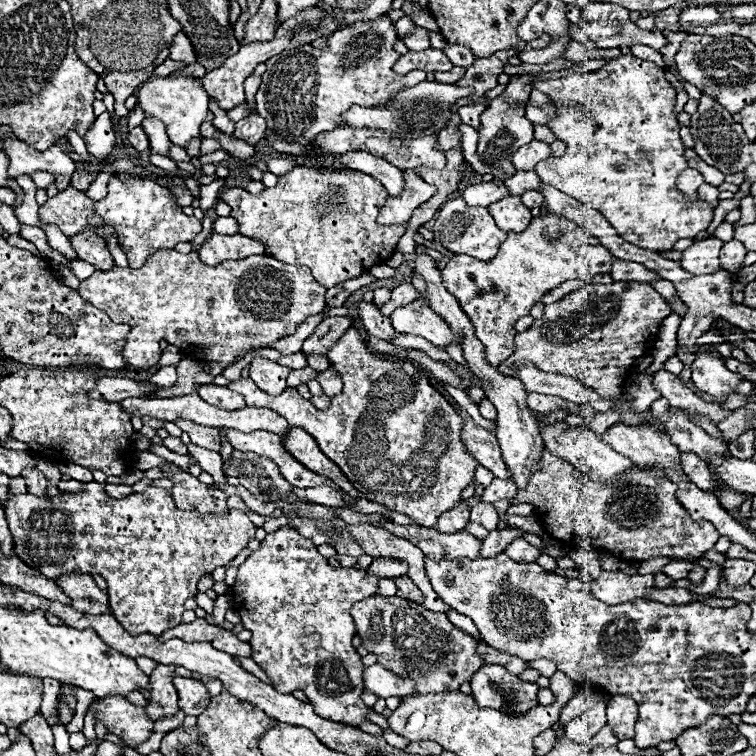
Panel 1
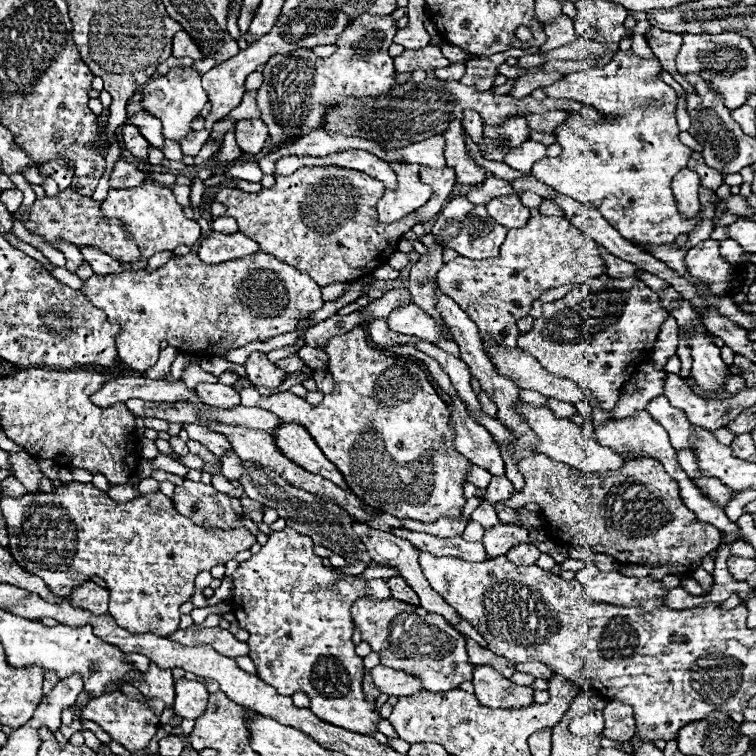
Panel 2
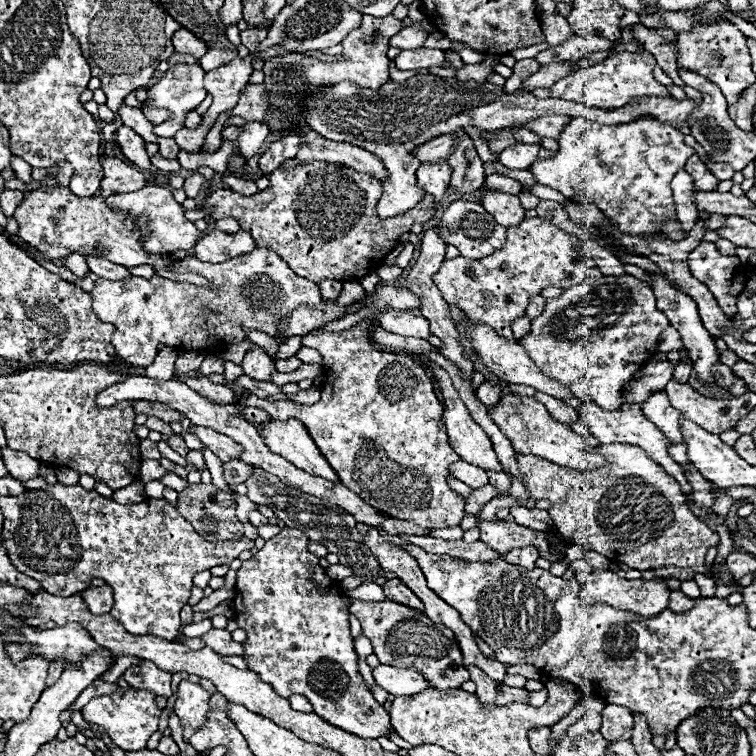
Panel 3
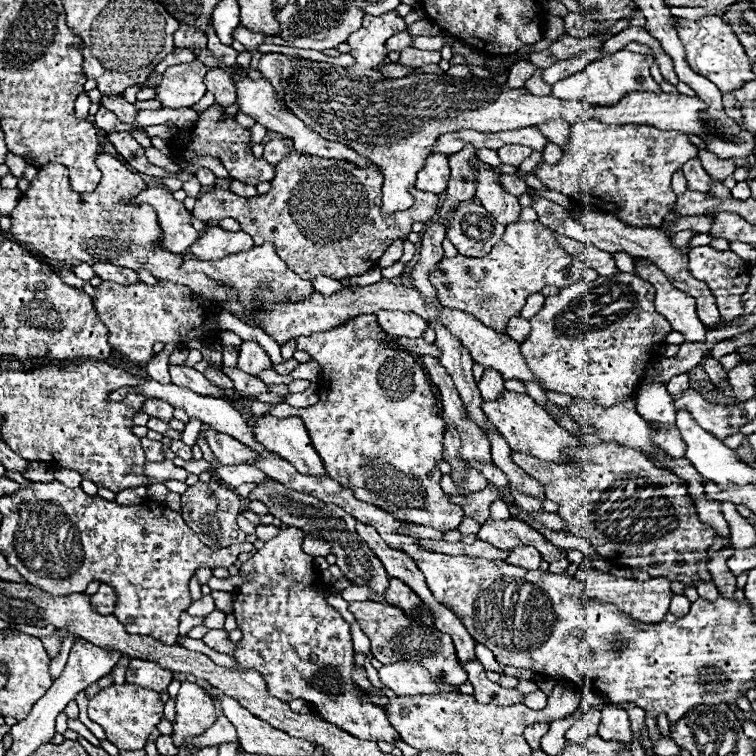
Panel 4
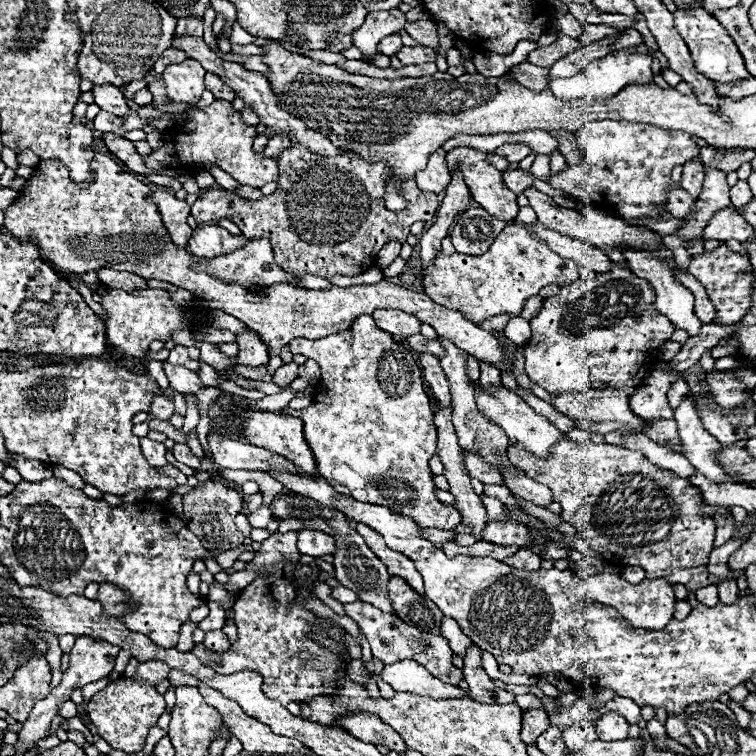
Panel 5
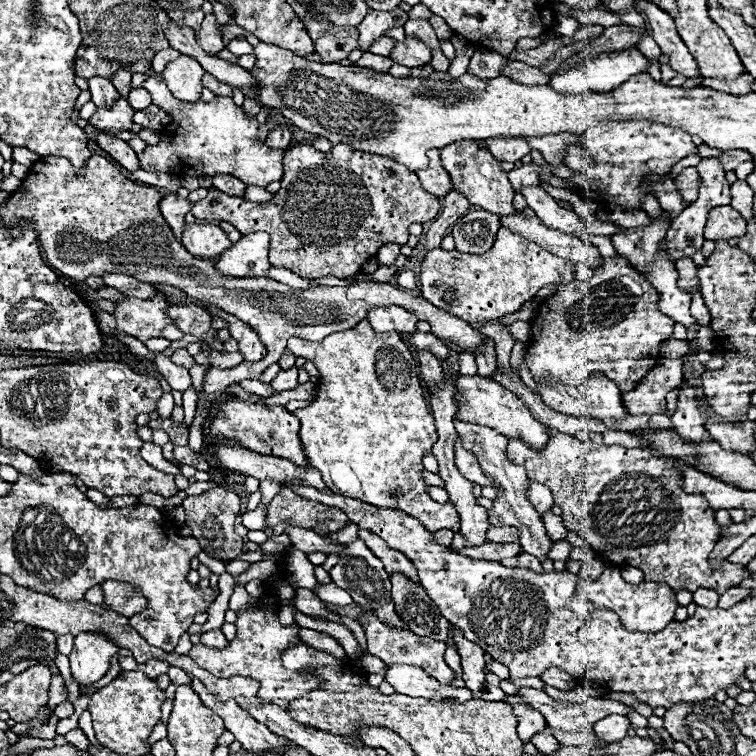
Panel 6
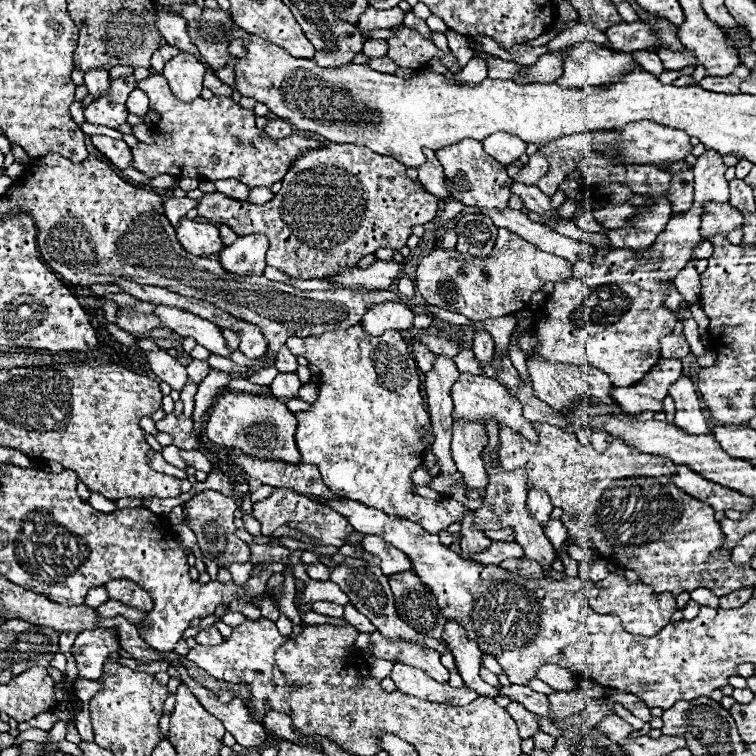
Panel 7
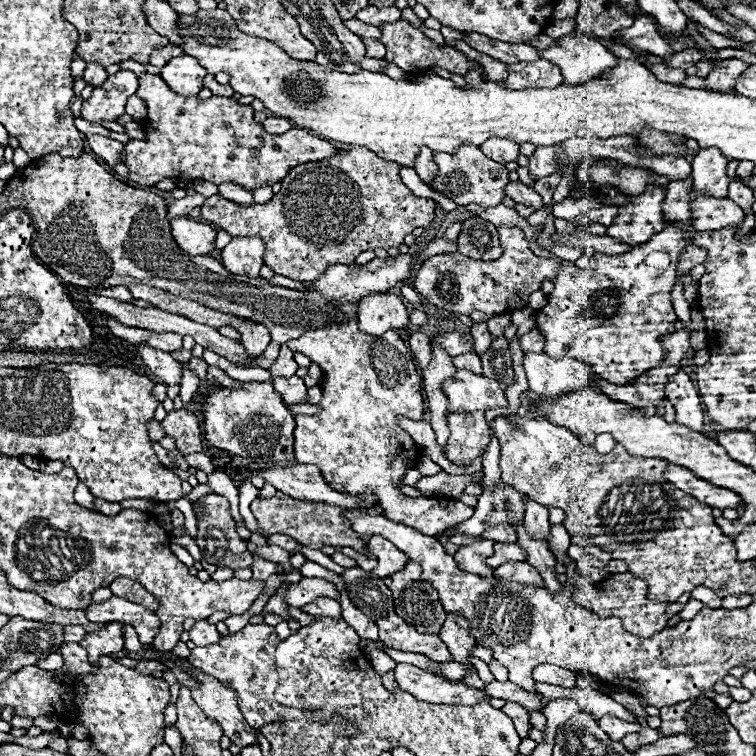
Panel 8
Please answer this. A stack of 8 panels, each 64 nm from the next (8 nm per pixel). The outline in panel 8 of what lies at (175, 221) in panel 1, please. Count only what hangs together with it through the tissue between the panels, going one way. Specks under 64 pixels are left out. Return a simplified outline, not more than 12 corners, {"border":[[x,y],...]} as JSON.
{"border":[[186,196],[168,206],[168,218],[186,216],[206,198]]}

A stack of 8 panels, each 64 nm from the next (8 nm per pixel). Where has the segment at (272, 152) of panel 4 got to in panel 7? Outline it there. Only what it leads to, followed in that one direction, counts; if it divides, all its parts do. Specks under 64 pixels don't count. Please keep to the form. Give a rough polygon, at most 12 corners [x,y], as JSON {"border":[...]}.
{"border":[[270,120],[266,134],[270,138],[290,136],[294,130],[286,120]]}

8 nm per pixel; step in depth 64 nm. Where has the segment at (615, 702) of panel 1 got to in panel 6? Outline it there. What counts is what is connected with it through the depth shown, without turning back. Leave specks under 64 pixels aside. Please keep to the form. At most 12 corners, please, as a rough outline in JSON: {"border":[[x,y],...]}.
{"border":[[610,714],[596,722],[596,736],[604,742],[626,738],[630,720]]}

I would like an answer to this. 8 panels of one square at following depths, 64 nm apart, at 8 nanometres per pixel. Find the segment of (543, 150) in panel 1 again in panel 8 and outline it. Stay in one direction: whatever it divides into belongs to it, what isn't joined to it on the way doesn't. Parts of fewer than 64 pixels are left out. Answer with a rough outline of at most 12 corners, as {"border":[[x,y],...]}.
{"border":[[490,138],[480,148],[500,164],[520,156],[520,144]]}

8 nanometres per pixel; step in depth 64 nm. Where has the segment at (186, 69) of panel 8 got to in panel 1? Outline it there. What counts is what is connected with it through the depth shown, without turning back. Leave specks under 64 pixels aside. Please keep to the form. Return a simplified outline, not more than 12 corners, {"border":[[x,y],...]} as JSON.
{"border":[[154,78],[138,104],[172,144],[200,138],[208,94],[198,78]]}

